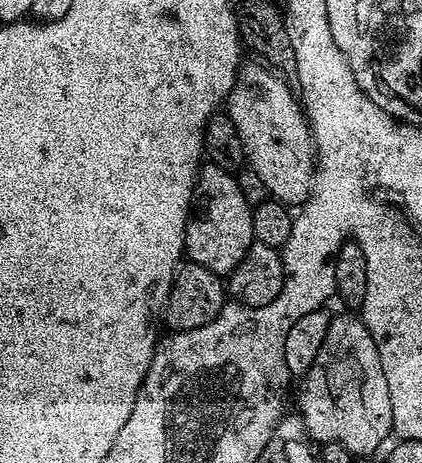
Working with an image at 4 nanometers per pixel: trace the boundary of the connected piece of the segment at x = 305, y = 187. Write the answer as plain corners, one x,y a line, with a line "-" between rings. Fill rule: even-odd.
244,65
240,69
225,110
241,136
246,165
251,165
274,201
295,208
311,195
317,173
313,135
296,91
291,91
278,73
259,66

